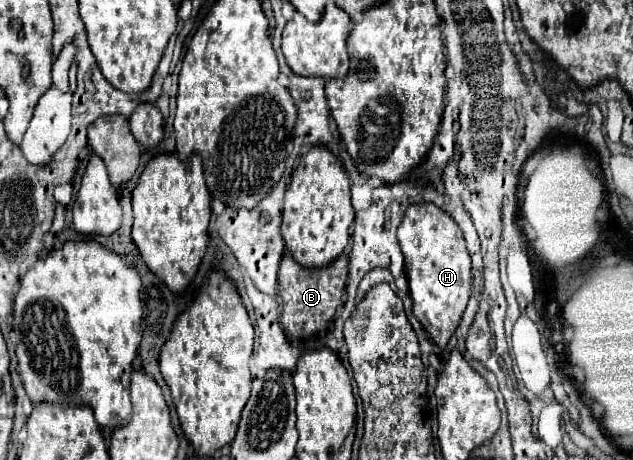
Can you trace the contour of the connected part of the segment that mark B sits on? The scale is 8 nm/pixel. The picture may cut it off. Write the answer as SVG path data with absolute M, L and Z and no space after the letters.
M289 251L283 253L283 261L279 267L279 297L283 299L283 309L281 309L281 325L285 331L293 337L309 337L313 333L325 331L335 313L337 307L343 303L343 289L347 285L347 273L349 273L349 257L339 255L333 263L325 267L303 267L299 265Z

